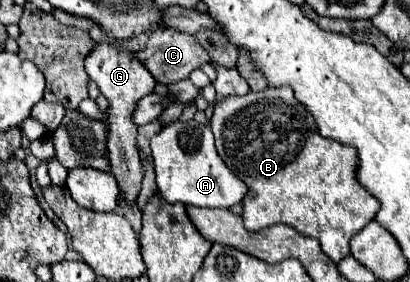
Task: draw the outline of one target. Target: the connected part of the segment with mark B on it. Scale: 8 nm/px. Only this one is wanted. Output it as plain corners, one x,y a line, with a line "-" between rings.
289,86
267,88
263,92
249,92
247,96
229,96
215,104
211,118
211,130
215,134
215,146
225,164
249,184
247,198
243,200
243,222
245,228
255,232
273,224
287,224
305,236
313,236
321,242
323,252
339,264
349,256
349,240
363,226
367,226
377,210
379,200
363,190
357,180
359,156
353,146
323,138
311,112
295,100

